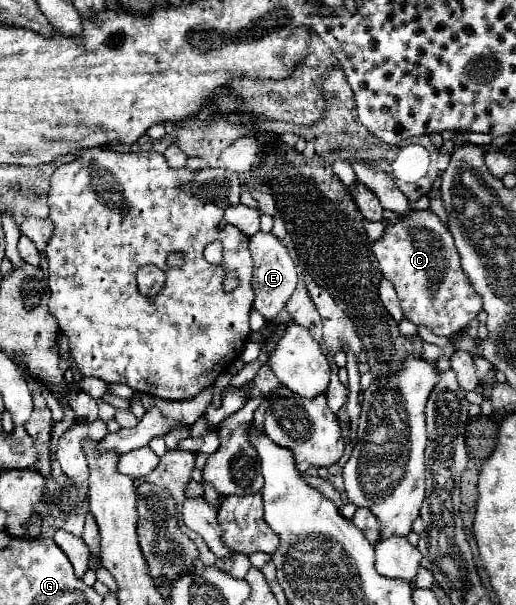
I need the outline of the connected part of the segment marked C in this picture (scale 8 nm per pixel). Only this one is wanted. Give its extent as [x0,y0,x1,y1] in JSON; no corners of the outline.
[373,211,481,337]

